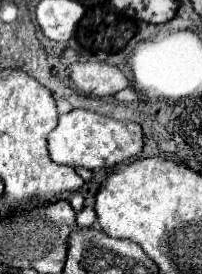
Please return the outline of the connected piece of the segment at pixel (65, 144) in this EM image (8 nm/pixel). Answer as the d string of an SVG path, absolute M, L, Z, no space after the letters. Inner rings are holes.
M72 110L58 118L58 126L48 136L48 152L56 164L72 166L72 168L88 168L102 170L122 164L138 156L144 148L144 132L140 124L120 122L90 110Z

